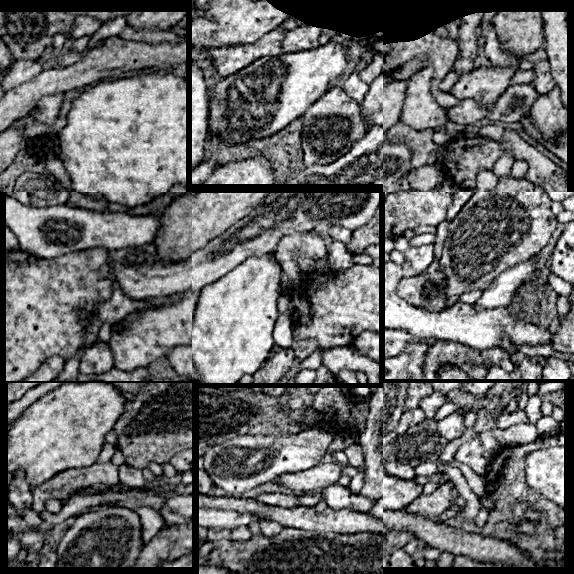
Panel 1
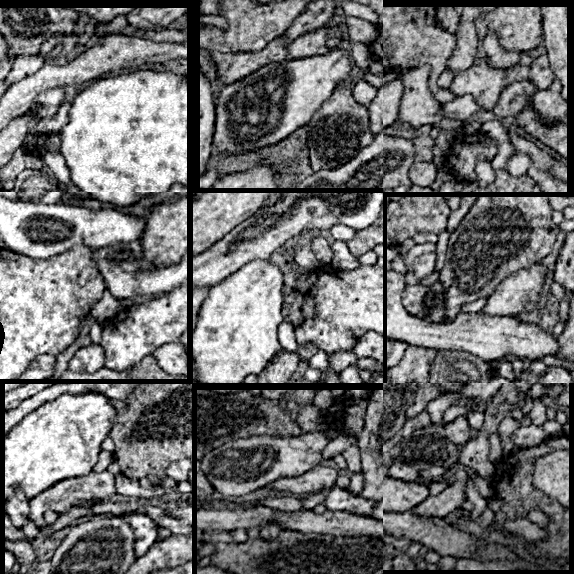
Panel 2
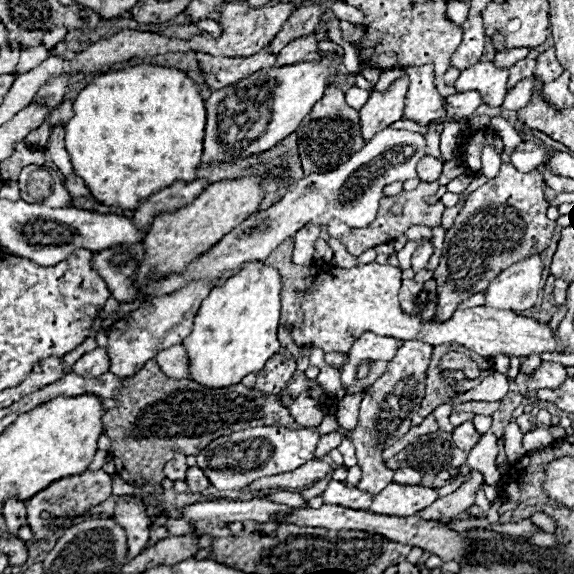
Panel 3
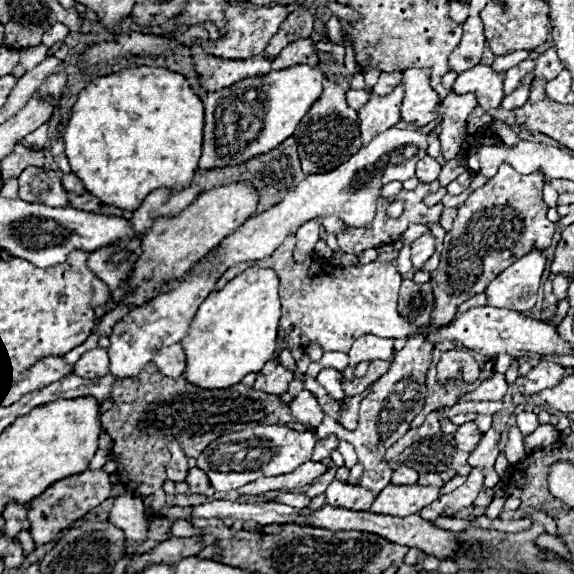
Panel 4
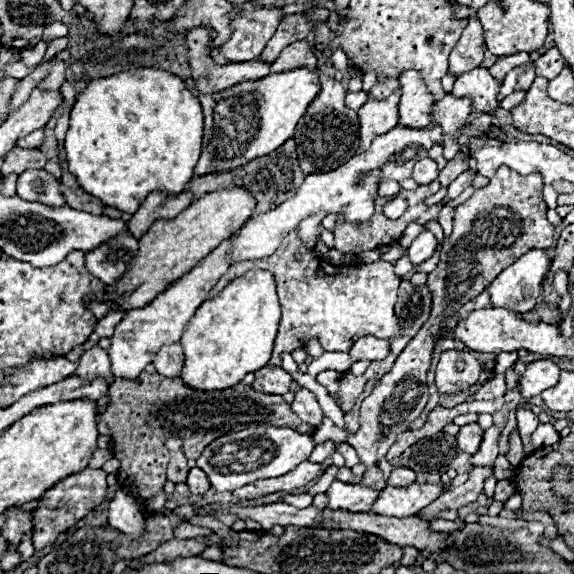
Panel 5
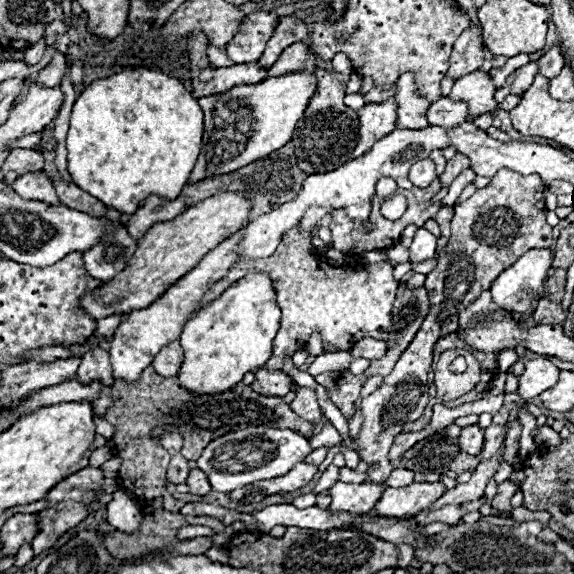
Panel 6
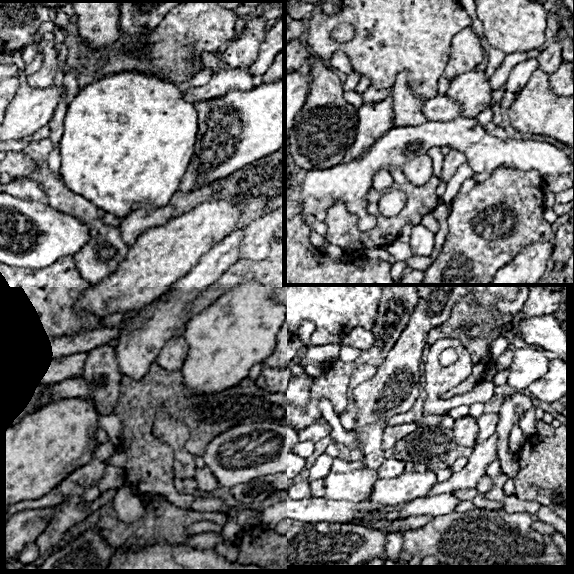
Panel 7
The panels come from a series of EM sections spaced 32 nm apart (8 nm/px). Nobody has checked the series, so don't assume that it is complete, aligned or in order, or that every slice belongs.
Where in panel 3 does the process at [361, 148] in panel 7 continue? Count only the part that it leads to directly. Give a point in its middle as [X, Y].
[384, 108]

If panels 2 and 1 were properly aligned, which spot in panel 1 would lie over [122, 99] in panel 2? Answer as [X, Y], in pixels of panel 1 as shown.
[120, 103]

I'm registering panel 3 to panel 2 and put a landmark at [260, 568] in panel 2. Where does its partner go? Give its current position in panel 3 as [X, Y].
[255, 561]

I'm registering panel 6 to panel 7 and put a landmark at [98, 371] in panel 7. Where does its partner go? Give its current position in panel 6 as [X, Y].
[93, 376]

